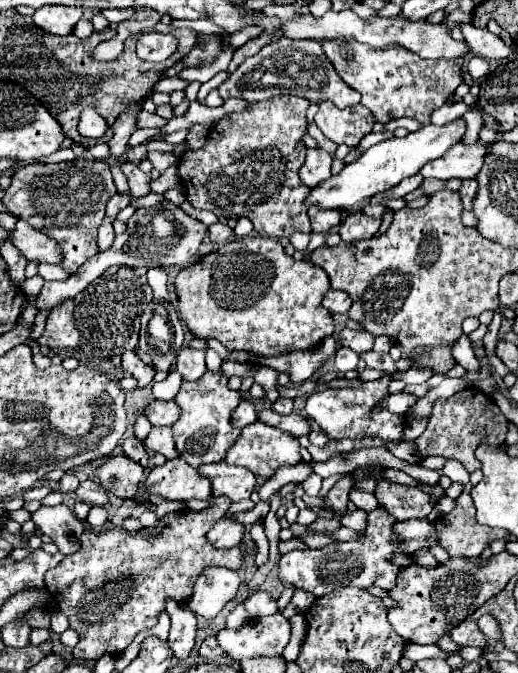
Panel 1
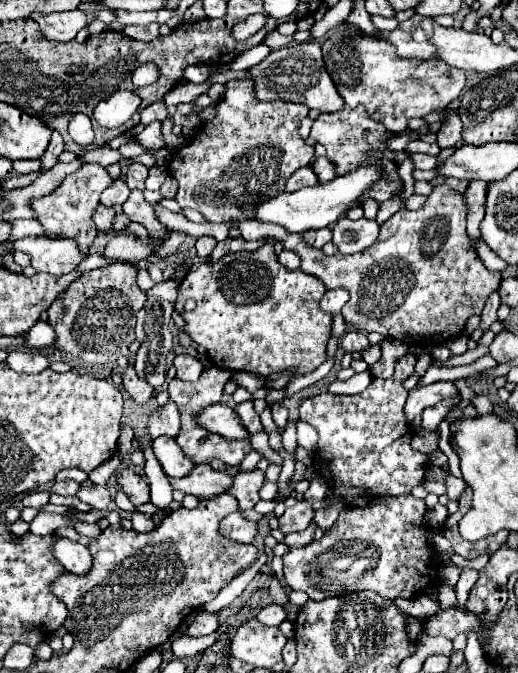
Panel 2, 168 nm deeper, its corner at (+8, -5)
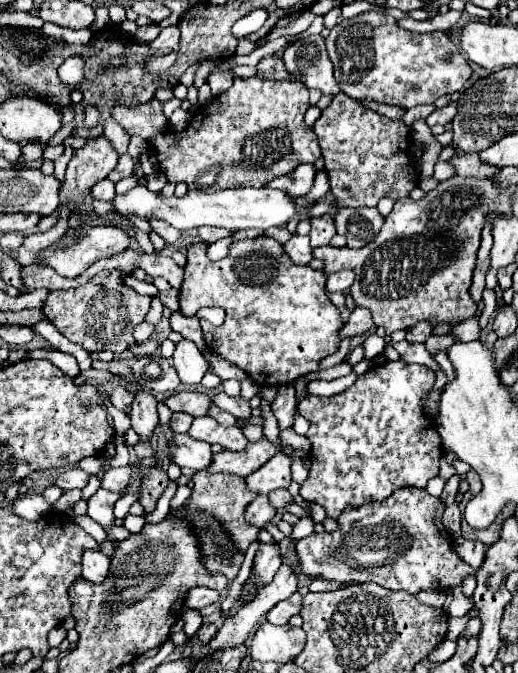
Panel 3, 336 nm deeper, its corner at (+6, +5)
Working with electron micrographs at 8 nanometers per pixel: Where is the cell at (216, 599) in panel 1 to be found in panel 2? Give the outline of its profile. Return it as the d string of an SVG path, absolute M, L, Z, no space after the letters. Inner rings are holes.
M202 611L200 615L196 615L192 619L192 623L188 625L188 631L186 635L192 635L192 637L200 637L200 635L210 635L218 629L218 615L216 613L208 613L208 611Z

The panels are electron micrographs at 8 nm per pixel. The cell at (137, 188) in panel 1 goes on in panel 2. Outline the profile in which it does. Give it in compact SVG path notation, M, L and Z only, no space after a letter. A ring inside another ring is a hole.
M132 189L130 191L130 197L128 201L122 205L124 213L136 221L136 223L142 223L150 235L164 235L164 225L156 219L154 215L154 209L150 203L146 203L144 195L140 189Z

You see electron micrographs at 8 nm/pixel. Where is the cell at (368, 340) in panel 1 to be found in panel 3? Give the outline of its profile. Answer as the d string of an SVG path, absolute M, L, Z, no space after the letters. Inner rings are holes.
M356 307L356 309L352 311L352 315L350 315L348 325L344 325L344 329L341 329L340 339L348 335L350 335L350 337L354 337L354 335L364 335L372 325L374 325L374 321L372 321L370 309Z

